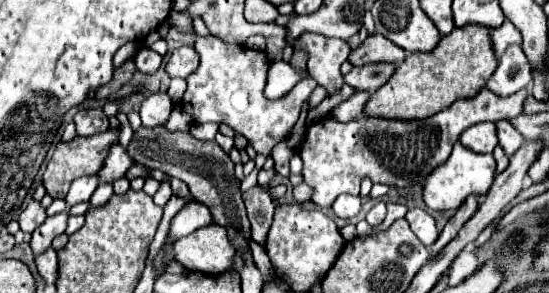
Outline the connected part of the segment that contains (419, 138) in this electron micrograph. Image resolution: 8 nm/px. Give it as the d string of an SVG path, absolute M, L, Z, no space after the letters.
M484 87L472 99L454 101L448 109L442 109L428 119L414 121L364 115L350 123L340 123L334 115L326 115L320 123L312 123L308 127L304 143L298 151L304 161L304 183L314 189L312 203L330 207L342 193L360 195L360 183L364 177L370 177L372 183L384 183L392 189L422 185L426 175L430 175L434 167L440 167L450 157L450 151L464 129L482 121L494 123L520 115L526 95L526 89L522 89L510 97L498 97Z

